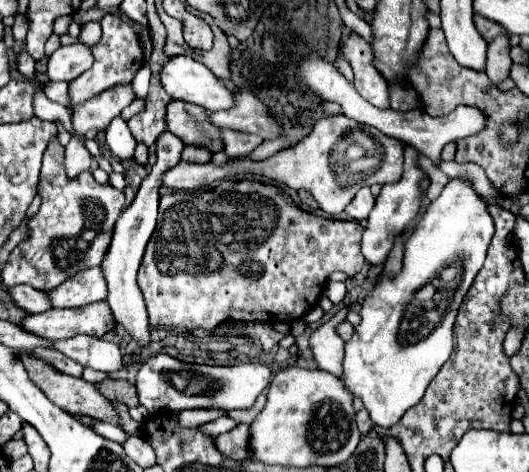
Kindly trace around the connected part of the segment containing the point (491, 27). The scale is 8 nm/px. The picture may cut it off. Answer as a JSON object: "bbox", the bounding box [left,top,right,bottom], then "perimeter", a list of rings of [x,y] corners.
{"bbox":[474,16,506,40],"perimeter":[[[474,16],[474,24],[476,24],[476,28],[478,28],[478,32],[484,36],[484,40],[494,40],[496,36],[500,36],[500,34],[506,34],[506,30],[500,26],[500,24],[496,24],[496,22],[492,22],[492,20],[486,20],[486,18],[482,18],[482,16]]]}

